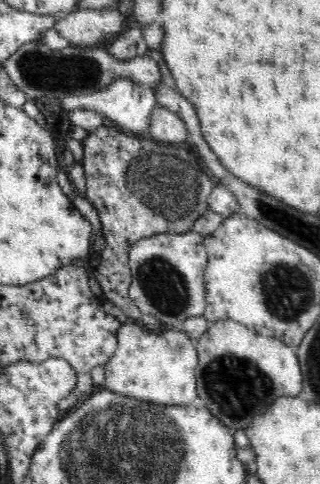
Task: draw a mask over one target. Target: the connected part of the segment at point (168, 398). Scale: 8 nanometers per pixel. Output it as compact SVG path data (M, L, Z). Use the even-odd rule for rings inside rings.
M139 323L120 324L118 346L105 369L104 389L164 406L186 406L196 400L198 355L193 340L178 327L149 332Z

